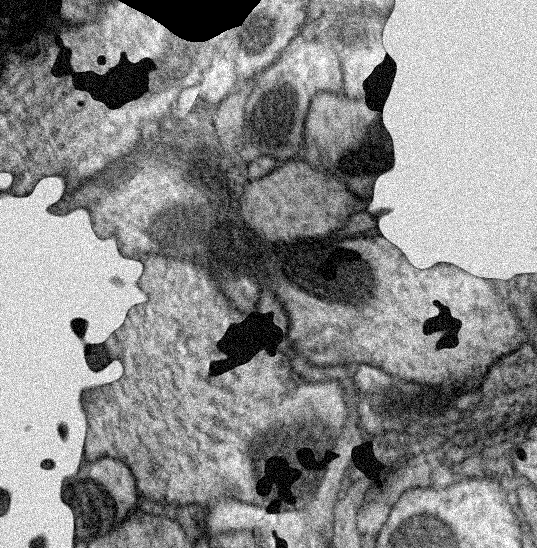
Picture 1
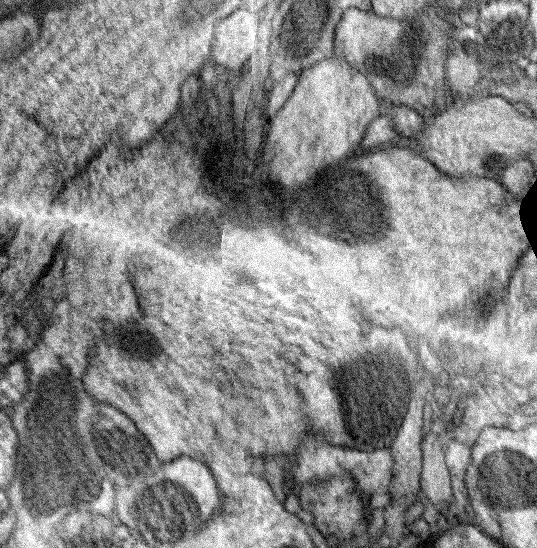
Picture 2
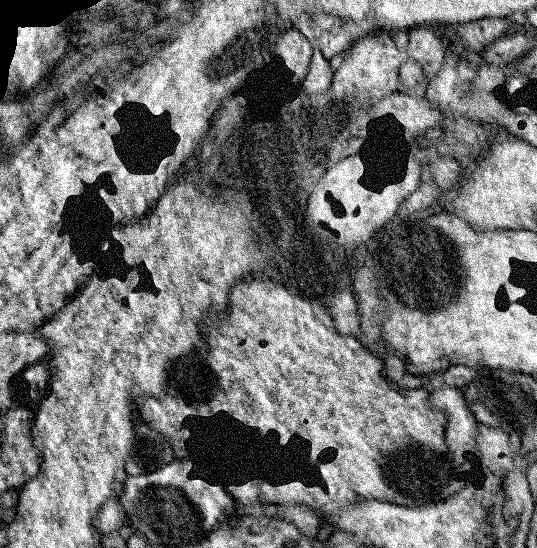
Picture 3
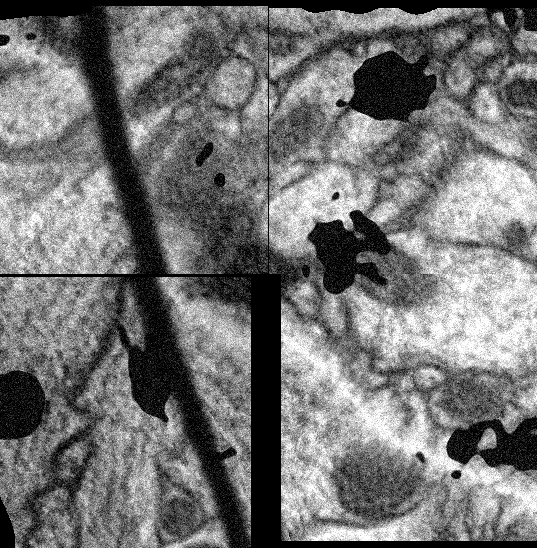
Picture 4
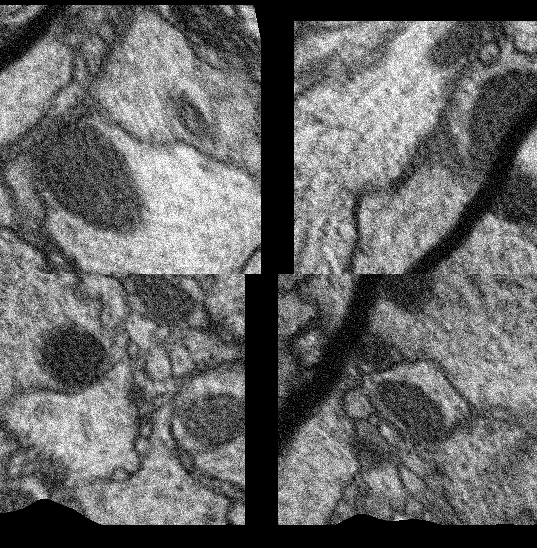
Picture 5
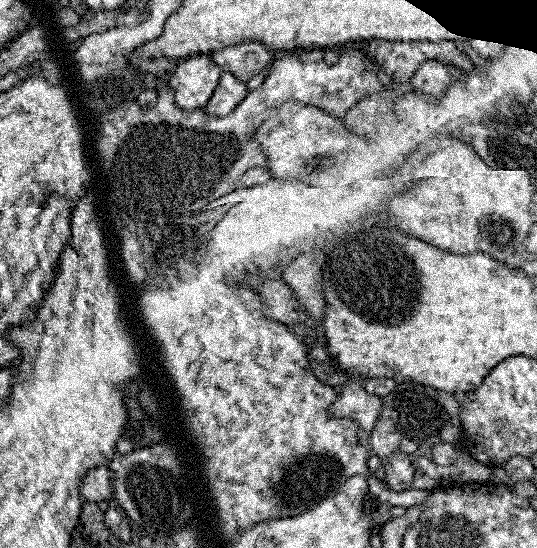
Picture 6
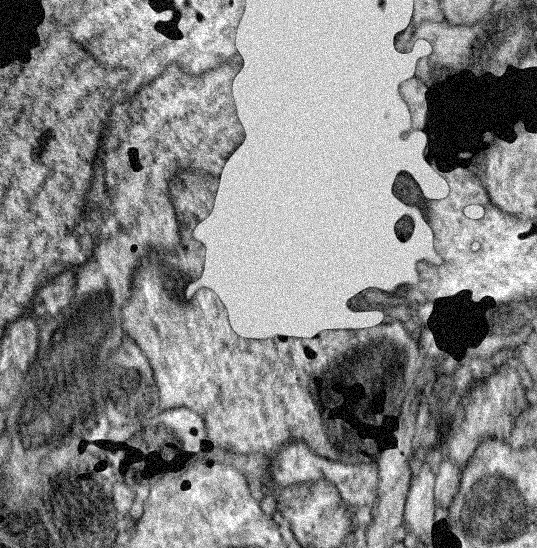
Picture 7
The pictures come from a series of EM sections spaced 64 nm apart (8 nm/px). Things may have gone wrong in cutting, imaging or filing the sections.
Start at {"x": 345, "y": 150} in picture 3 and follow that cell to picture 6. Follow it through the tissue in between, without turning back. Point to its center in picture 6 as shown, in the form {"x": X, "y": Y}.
{"x": 253, "y": 178}

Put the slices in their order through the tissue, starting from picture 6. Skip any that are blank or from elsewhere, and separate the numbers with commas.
6, 5, 3, 4, 1, 2, 7

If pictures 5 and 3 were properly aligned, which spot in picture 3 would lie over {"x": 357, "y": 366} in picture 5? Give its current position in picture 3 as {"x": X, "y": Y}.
{"x": 127, "y": 467}

